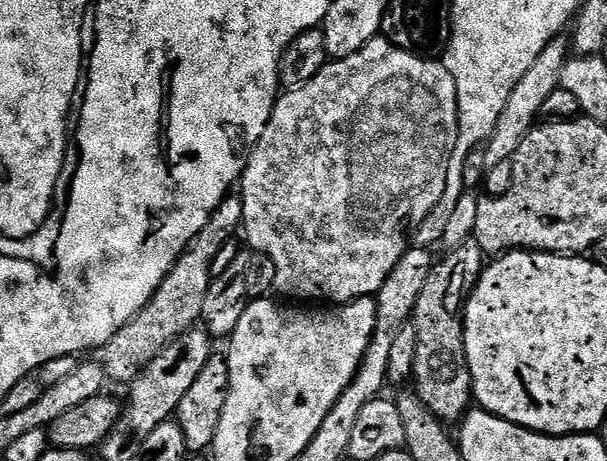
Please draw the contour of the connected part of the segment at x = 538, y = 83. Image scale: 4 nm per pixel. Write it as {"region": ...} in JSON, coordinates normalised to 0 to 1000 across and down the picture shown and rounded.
{"region":[[[929,78],[909,82],[906,95],[900,95],[900,104],[893,104],[893,121],[886,121],[886,130],[880,130],[880,139],[870,150],[867,165],[860,165],[860,174],[853,178],[847,200],[840,204],[834,234],[829,236],[820,269],[815,271],[815,286],[811,289],[811,297],[801,312],[796,334],[799,332],[797,351],[802,367],[811,367],[824,354],[839,349],[850,334],[855,315],[885,271],[886,252],[891,254],[900,217],[924,189],[929,143],[934,141],[937,128],[939,91],[937,85],[934,91]]]}

